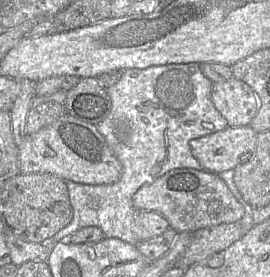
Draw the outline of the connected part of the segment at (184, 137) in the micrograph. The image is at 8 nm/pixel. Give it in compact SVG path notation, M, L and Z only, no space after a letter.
M165 64L144 69L130 68L122 72L120 80L107 88L111 109L106 118L97 124L98 131L104 136L110 149L121 162L123 171L118 181L112 184L80 184L65 180L73 208L73 219L50 241L49 246L67 240L78 230L86 227L100 228L105 238L118 238L131 245L138 245L138 237L133 232L136 209L133 206L134 194L144 185L153 182L168 171L177 168L204 170L190 149L190 141L228 127L225 118L218 112L211 100L213 82L205 77L201 64Z

